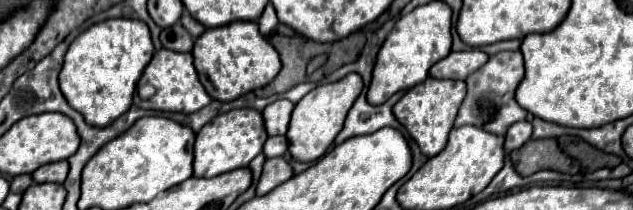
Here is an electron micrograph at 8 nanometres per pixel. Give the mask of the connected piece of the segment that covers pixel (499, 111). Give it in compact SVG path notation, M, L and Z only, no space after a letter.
M499 52L487 60L477 72L473 72L465 84L467 84L467 94L463 98L463 104L459 108L459 114L455 118L455 128L471 124L477 128L483 128L485 132L503 136L507 128L527 116L527 112L517 104L515 100L515 88L519 86L521 78L525 74L523 68L523 56L521 52Z

